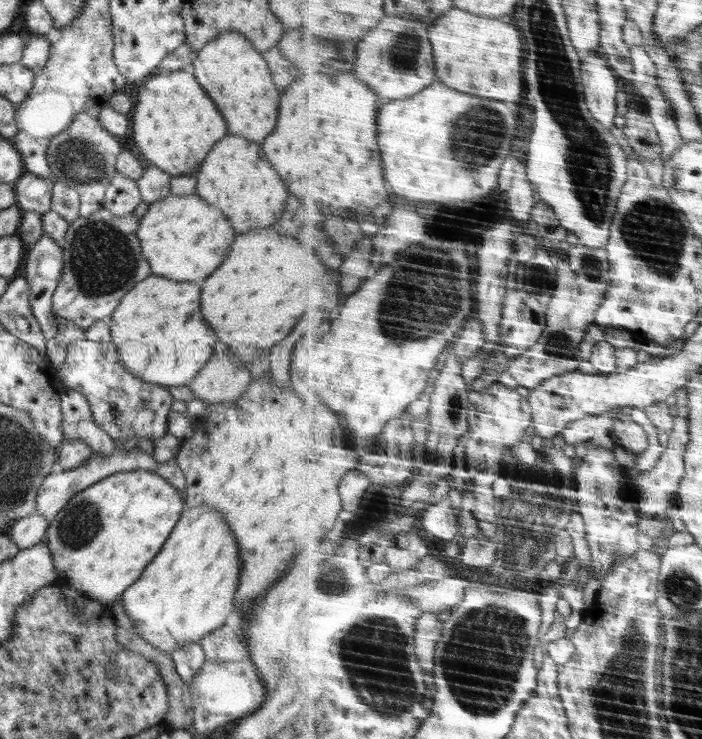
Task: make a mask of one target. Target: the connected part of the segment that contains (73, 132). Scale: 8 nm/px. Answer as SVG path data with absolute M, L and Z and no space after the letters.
M88 113L74 115L70 127L51 139L46 150L48 167L54 173L56 181L74 188L80 196L79 216L86 217L102 208L106 188L117 174L116 162L122 153L123 141L109 134L98 119Z

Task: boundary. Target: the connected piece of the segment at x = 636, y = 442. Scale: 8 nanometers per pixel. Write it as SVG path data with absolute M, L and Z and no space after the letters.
M630 415L615 420L610 436L616 442L616 445L618 444L637 454L642 454L650 448L648 432L644 430L642 424L638 424Z

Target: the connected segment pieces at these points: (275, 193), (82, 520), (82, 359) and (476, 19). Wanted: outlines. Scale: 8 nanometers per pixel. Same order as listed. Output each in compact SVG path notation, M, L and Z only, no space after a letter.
M242 136L222 138L204 158L195 177L195 194L210 207L220 209L237 234L248 232L248 228L266 228L281 220L288 190L270 162L264 160L260 144L254 144Z
M148 470L114 473L95 482L75 494L49 521L44 541L50 549L58 580L67 582L82 596L102 605L116 602L158 554L184 508L185 499L181 493L158 473Z
M84 338L71 342L66 360L55 368L55 374L66 389L77 390L86 397L94 422L114 442L123 444L130 438L146 438L154 442L167 433L167 414L175 401L169 387L144 382L130 374L121 365L112 340L94 342Z
M454 7L429 28L437 57L438 80L456 90L510 102L519 106L527 98L525 35L516 24L502 22L496 16L478 16Z

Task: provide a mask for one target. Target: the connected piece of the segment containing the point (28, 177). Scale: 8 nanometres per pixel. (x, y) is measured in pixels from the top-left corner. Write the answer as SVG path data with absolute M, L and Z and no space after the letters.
M25 171L13 186L16 206L24 211L34 211L43 215L51 209L53 183L50 179L40 178Z

